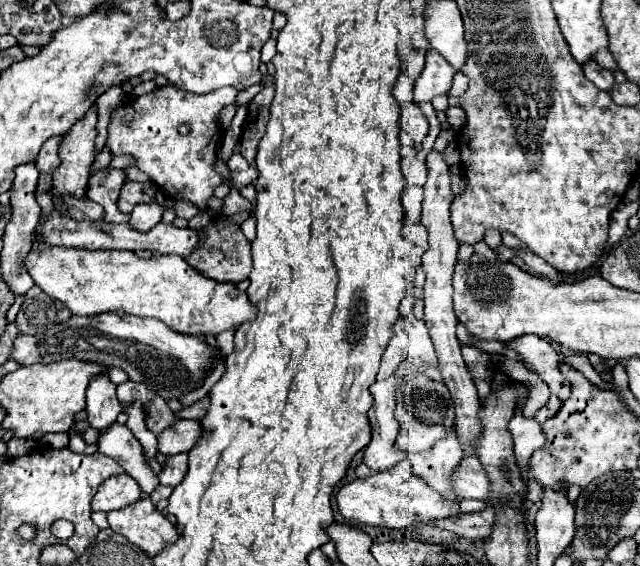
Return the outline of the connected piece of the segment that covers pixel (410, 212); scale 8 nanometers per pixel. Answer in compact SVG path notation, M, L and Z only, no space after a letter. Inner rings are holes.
M405 186L403 188L404 224L415 224L420 221L423 201L421 186Z

